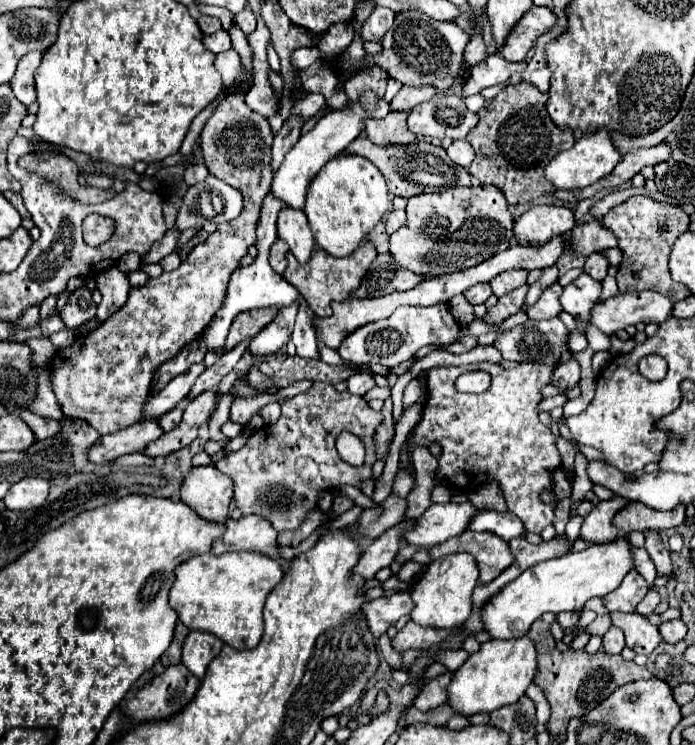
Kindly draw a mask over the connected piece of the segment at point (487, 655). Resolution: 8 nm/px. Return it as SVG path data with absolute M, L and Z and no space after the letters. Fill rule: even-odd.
M523 636L521 640L489 640L477 654L471 654L463 666L453 672L447 686L447 704L455 714L473 716L479 712L493 712L497 708L515 704L533 682L537 672L535 644Z

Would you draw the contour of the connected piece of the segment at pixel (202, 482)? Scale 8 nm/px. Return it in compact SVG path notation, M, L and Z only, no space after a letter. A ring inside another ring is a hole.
M215 466L189 470L181 486L181 502L189 504L203 520L223 522L233 500L233 482Z

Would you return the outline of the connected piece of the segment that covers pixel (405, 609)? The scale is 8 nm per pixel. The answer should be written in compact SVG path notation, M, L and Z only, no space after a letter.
M395 592L389 598L377 598L367 600L361 606L361 612L365 614L365 620L369 624L369 630L375 638L379 638L383 632L387 632L389 626L397 624L397 620L405 614L411 614L413 600L409 592Z

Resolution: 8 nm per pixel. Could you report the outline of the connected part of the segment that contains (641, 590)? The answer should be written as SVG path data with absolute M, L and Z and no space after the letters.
M633 570L625 576L625 580L621 582L619 588L615 588L611 594L605 596L605 608L609 612L635 612L635 606L643 600L643 596L647 594L649 586L645 582L645 578Z

